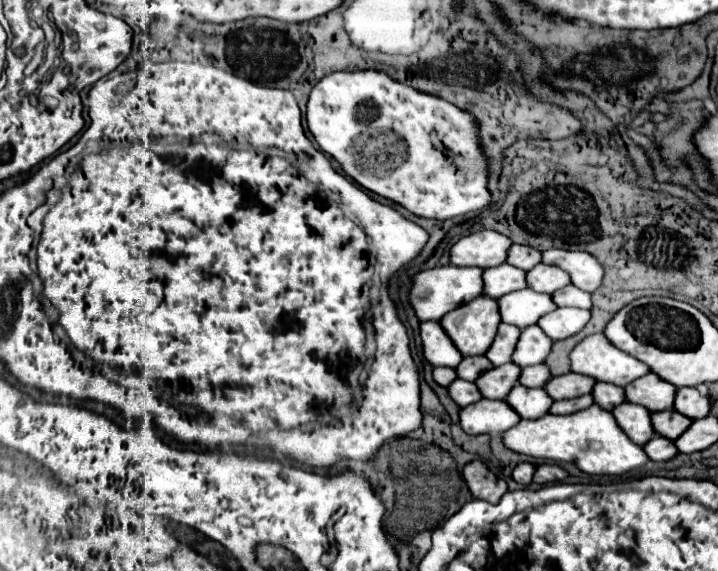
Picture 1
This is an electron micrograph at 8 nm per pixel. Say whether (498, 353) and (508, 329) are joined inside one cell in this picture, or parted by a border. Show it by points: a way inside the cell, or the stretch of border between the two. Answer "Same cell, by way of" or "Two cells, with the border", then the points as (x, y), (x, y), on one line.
Same cell, by way of (507, 343)

